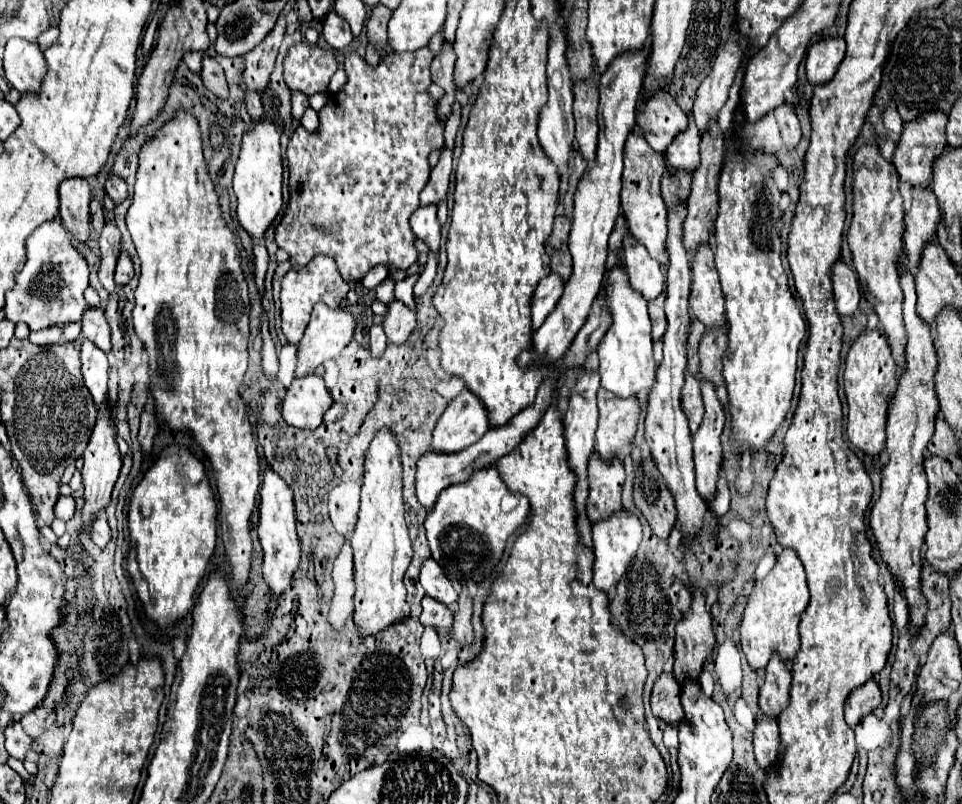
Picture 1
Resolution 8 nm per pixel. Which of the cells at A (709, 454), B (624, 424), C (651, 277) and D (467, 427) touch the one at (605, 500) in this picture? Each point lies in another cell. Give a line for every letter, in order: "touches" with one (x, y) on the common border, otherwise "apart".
A: apart
B: touches (602, 456)
C: apart
D: apart

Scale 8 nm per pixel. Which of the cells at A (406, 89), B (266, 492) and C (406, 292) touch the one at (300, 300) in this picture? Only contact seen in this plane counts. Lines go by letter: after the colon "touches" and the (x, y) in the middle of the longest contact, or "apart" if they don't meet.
A: touches (328, 256)
B: apart
C: apart

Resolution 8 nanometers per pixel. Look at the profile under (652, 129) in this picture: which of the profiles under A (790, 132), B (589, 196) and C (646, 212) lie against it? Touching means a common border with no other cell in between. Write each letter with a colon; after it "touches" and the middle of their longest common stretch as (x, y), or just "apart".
A: apart
B: touches (635, 112)
C: touches (647, 142)

